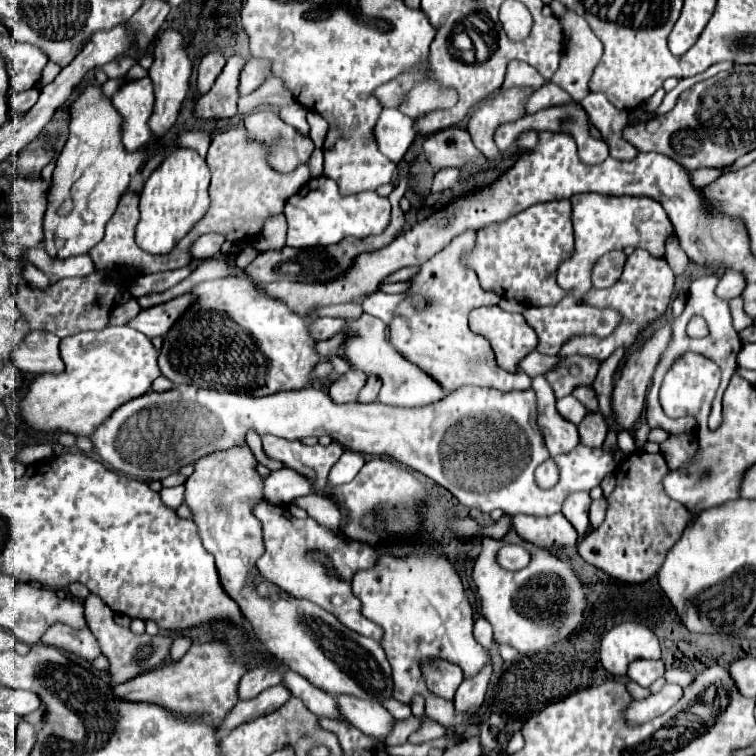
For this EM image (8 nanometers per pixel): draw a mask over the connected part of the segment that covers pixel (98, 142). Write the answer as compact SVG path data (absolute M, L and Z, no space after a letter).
M89 83L81 89L77 99L69 107L71 121L69 121L69 137L63 147L63 151L57 157L57 169L53 173L53 189L49 191L49 209L45 213L45 251L65 259L71 255L85 255L93 245L97 245L103 239L105 223L115 213L115 207L123 195L123 191L129 187L131 179L141 171L141 165L147 161L147 151L133 151L129 153L121 145L121 133L123 133L123 117L117 113L117 109L111 103L111 97L107 97L101 89L101 85Z

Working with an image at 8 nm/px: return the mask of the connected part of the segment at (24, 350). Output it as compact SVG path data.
M31 333L13 351L13 361L23 373L61 373L63 361L59 357L57 337L51 333Z

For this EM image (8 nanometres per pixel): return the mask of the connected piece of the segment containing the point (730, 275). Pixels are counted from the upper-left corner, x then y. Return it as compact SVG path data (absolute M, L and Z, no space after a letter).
M731 269L731 271L725 271L721 275L715 293L721 299L733 299L733 297L739 297L743 293L743 289L745 289L745 277L743 277L743 273Z

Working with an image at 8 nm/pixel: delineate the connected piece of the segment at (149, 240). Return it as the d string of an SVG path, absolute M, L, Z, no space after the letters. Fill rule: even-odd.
M181 147L171 151L171 155L165 157L163 163L143 183L139 203L141 219L135 231L137 245L153 255L169 253L209 209L209 179L209 165L195 149Z

